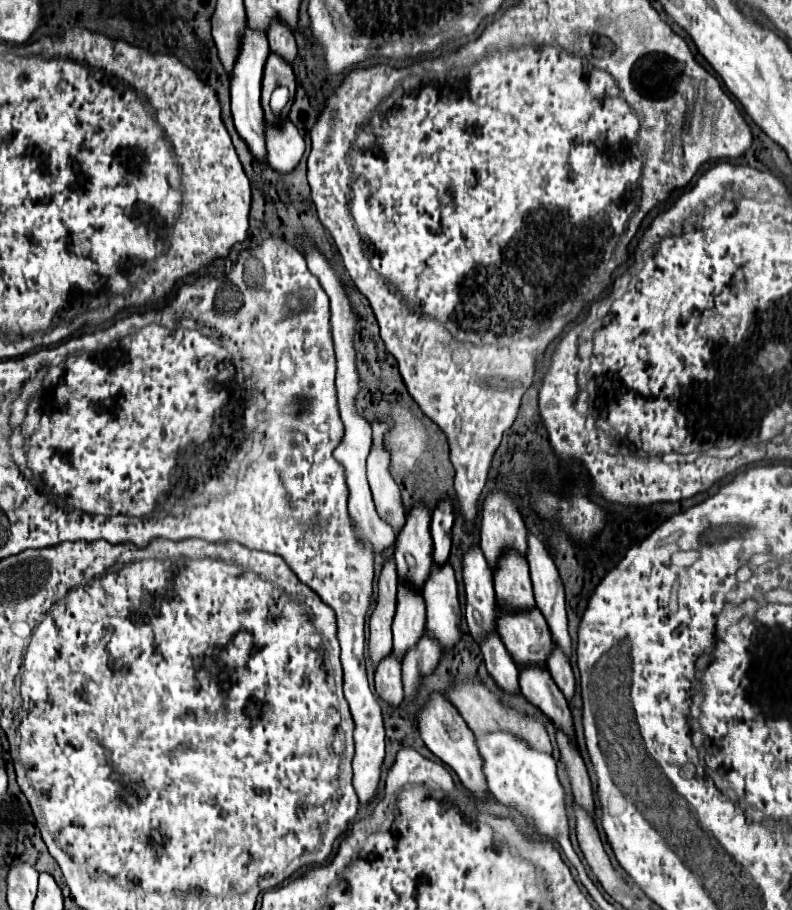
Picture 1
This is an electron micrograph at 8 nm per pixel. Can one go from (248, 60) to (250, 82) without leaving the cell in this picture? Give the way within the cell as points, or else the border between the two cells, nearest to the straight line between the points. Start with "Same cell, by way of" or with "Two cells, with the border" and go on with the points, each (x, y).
Same cell, by way of (248, 71)

